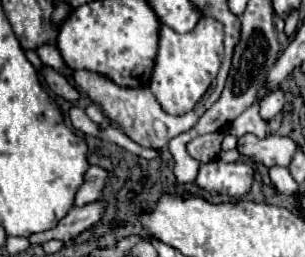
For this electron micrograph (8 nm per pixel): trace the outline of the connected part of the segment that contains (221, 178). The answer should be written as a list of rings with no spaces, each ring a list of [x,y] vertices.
[[[215,159],[199,167],[199,175],[195,183],[209,193],[221,193],[235,199],[239,195],[245,195],[251,189],[253,167],[241,161],[223,163],[221,159]]]

